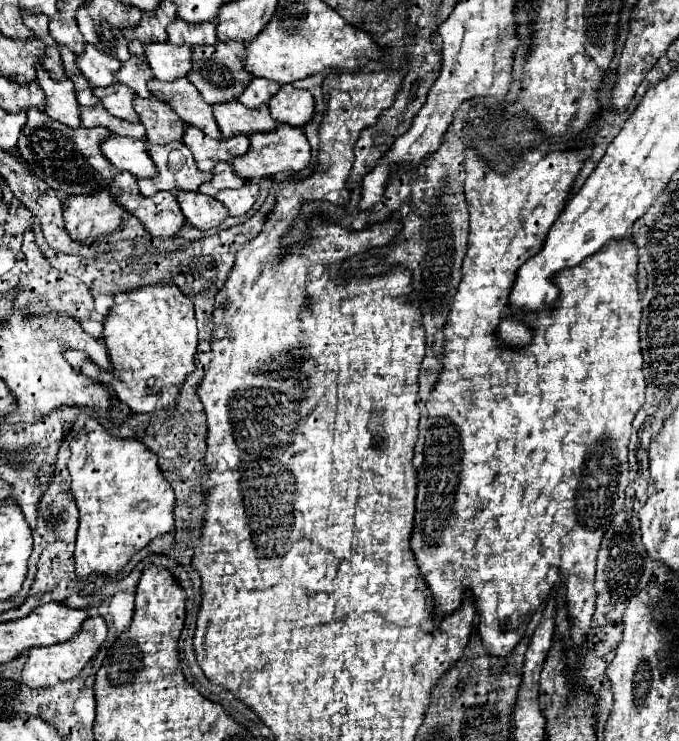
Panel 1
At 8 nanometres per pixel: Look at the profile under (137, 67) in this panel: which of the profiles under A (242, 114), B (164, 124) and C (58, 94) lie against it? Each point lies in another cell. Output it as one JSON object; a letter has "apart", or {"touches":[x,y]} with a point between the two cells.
{"A":"apart","B":{"touches":[142,97]},"C":"apart"}

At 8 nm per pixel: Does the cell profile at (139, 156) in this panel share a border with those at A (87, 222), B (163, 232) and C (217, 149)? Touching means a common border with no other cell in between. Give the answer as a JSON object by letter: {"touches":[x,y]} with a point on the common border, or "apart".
{"A":"apart","B":{"touches":[128,172]},"C":"apart"}

